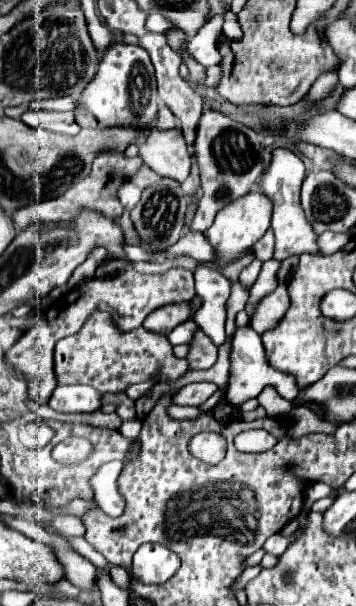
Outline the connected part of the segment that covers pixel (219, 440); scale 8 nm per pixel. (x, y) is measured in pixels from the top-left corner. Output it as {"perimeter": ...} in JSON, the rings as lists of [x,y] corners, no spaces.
{"perimeter":[[[198,433],[190,443],[188,451],[210,465],[216,465],[226,455],[226,437],[222,433]]]}

